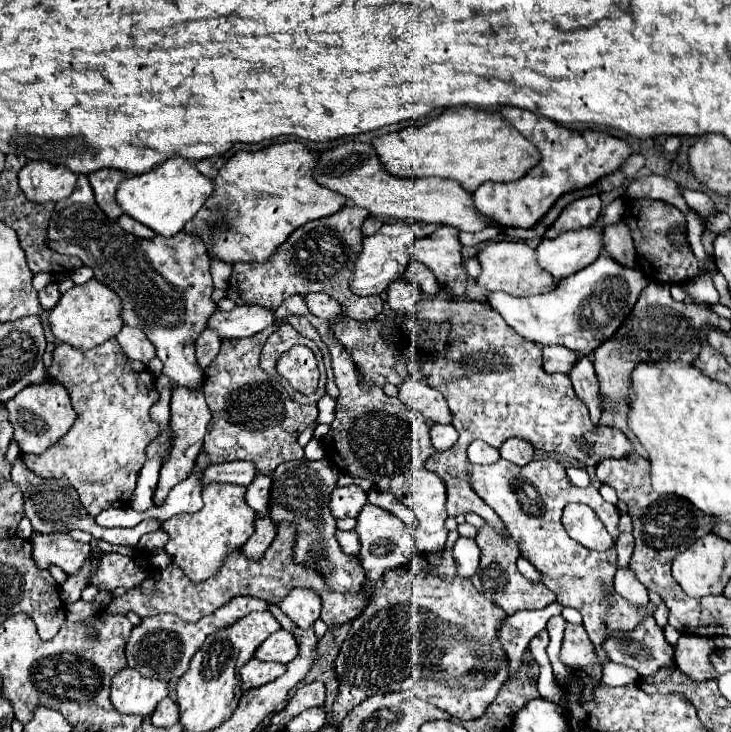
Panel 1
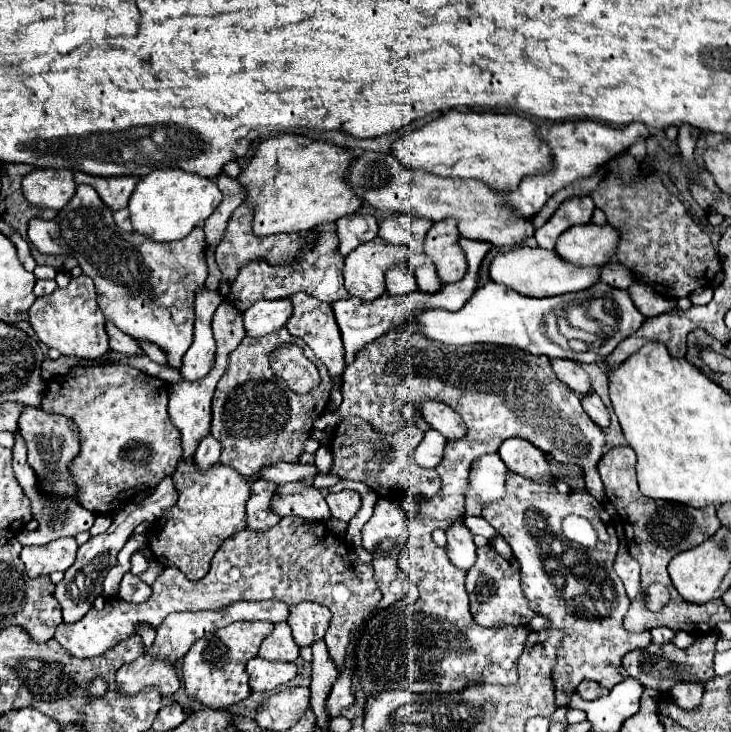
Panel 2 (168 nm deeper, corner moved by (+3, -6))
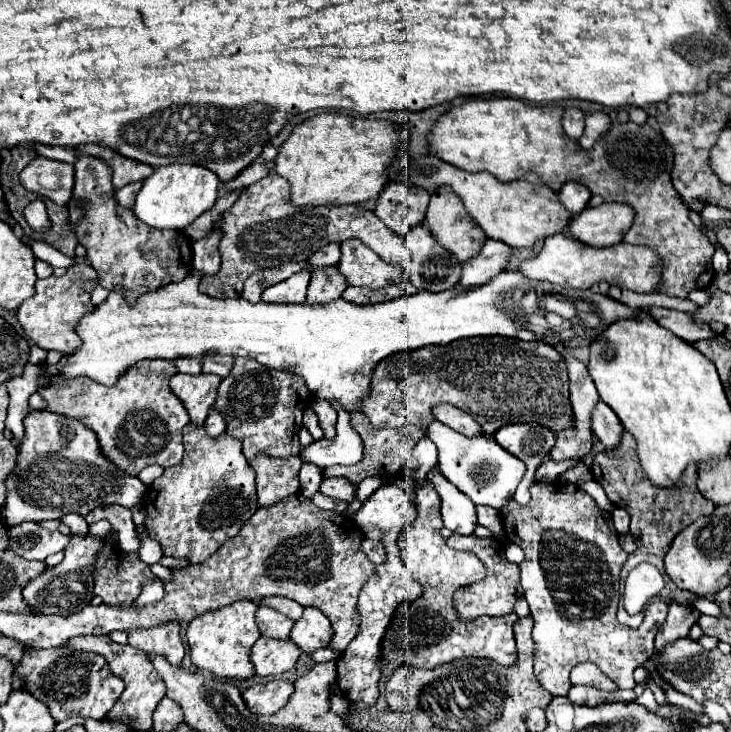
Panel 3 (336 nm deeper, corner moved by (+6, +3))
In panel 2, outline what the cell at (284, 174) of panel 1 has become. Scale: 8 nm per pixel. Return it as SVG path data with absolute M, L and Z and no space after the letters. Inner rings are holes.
M286 133L260 143L256 157L244 165L240 183L246 187L246 201L256 207L254 231L264 235L306 231L330 225L344 215L354 215L362 201L346 181L354 155L334 143ZM340 213L340 215L332 215Z

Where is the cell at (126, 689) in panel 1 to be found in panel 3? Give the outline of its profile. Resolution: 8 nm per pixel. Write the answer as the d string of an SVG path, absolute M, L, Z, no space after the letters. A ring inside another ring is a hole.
M169 622L159 628L133 630L133 632L129 632L129 644L145 654L149 654L149 652L161 654L173 666L181 664L183 654L185 654L183 642L179 638L179 624L177 622Z

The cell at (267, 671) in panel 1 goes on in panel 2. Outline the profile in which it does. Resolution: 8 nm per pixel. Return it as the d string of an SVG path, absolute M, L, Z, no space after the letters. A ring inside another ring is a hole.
M254 657L248 661L246 671L250 675L250 689L252 691L272 691L290 679L296 677L298 665L296 663L282 663L282 661L266 661L262 657Z

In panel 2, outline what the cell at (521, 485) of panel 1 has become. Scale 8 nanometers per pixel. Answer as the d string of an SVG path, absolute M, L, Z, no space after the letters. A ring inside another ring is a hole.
M510 471L508 497L496 505L488 505L482 517L512 547L514 557L520 563L522 591L528 599L528 607L536 615L550 621L548 629L558 629L564 633L556 655L556 665L552 669L556 707L568 705L572 691L584 679L594 679L608 689L628 679L630 675L622 667L622 657L628 651L646 649L651 638L650 631L628 633L622 625L622 617L626 615L630 601L620 577L612 567L618 553L618 537L616 533L608 535L608 529L612 531L612 521L606 509L586 491L560 495L552 483L534 483ZM572 513L592 521L598 535L598 543L594 547L578 547L564 537L562 519ZM604 585L608 585L608 611L604 605Z

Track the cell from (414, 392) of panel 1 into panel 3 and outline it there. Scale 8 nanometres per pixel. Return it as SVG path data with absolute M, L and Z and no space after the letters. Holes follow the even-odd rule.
M437 404L437 408L433 408L433 416L435 416L435 420L443 422L445 426L449 426L465 436L477 436L481 432L479 424L467 412L453 408L449 404Z

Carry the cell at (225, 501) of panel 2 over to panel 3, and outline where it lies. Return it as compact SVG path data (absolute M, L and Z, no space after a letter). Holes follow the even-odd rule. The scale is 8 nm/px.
M187 424L183 428L183 446L185 446L185 456L181 464L165 468L163 476L149 486L145 502L149 514L145 518L145 528L149 532L149 538L161 544L165 556L185 558L189 564L201 564L203 560L213 556L213 552L217 552L217 548L225 540L233 538L241 530L241 526L255 514L257 510L255 472L241 454L241 442L227 434L219 438L209 438L203 428Z

